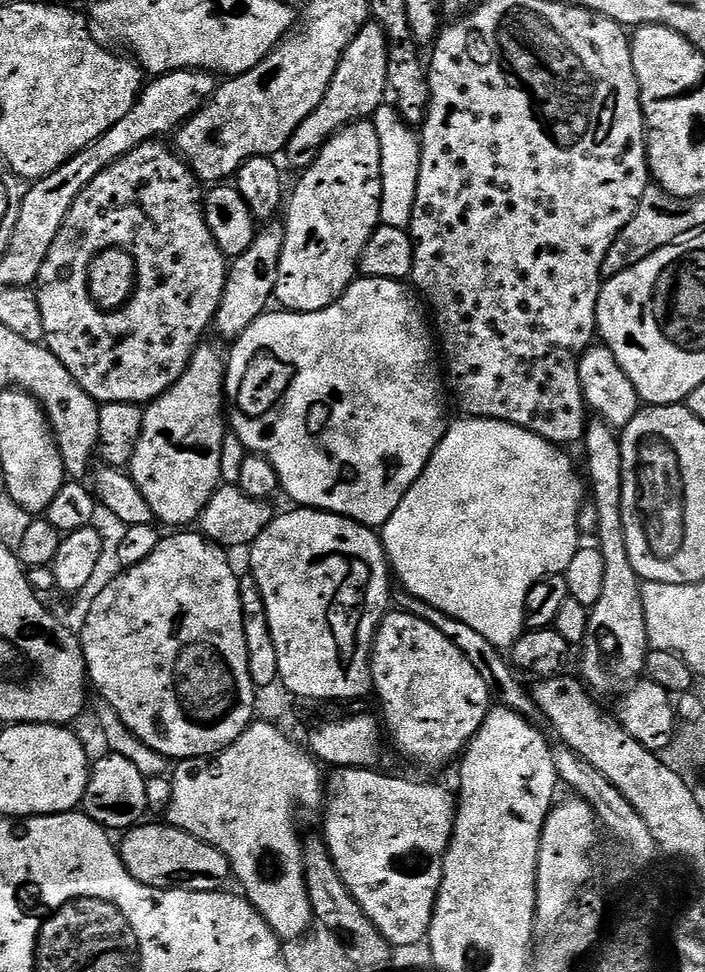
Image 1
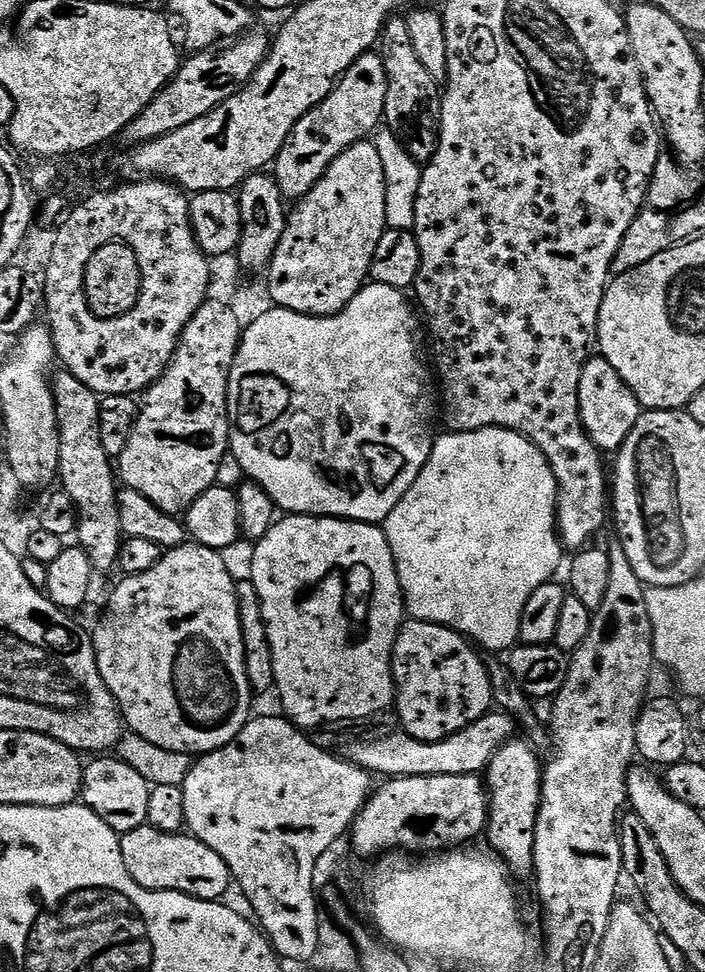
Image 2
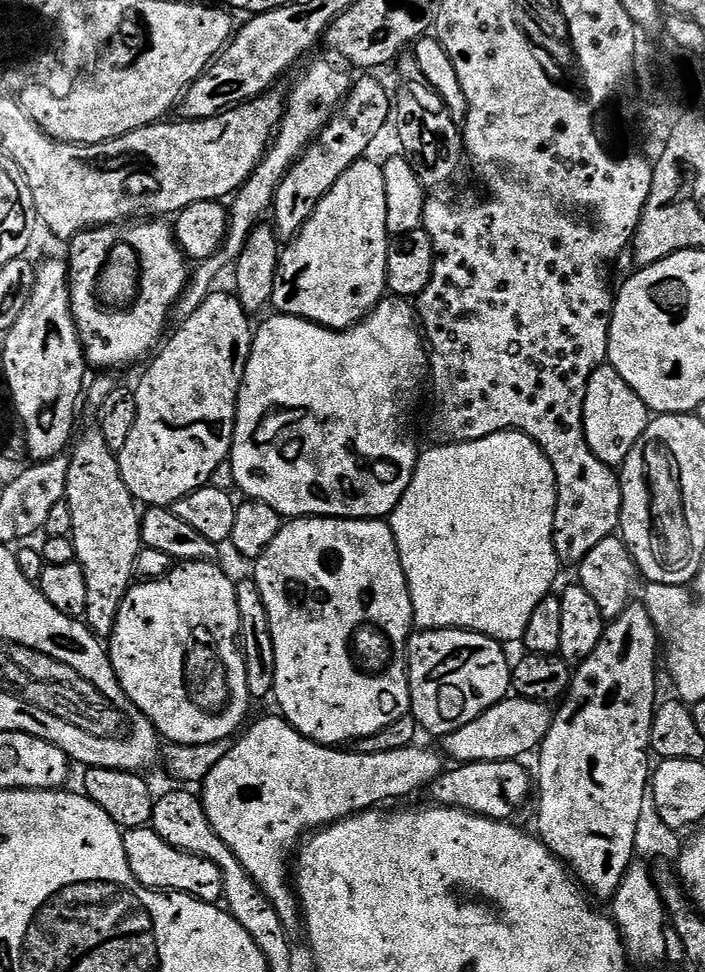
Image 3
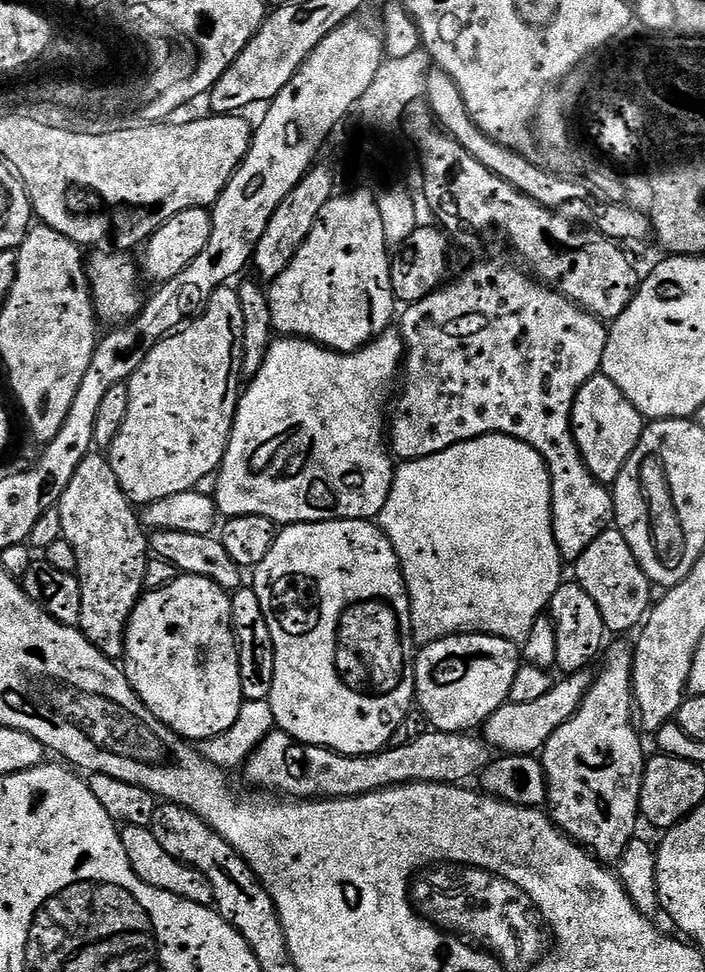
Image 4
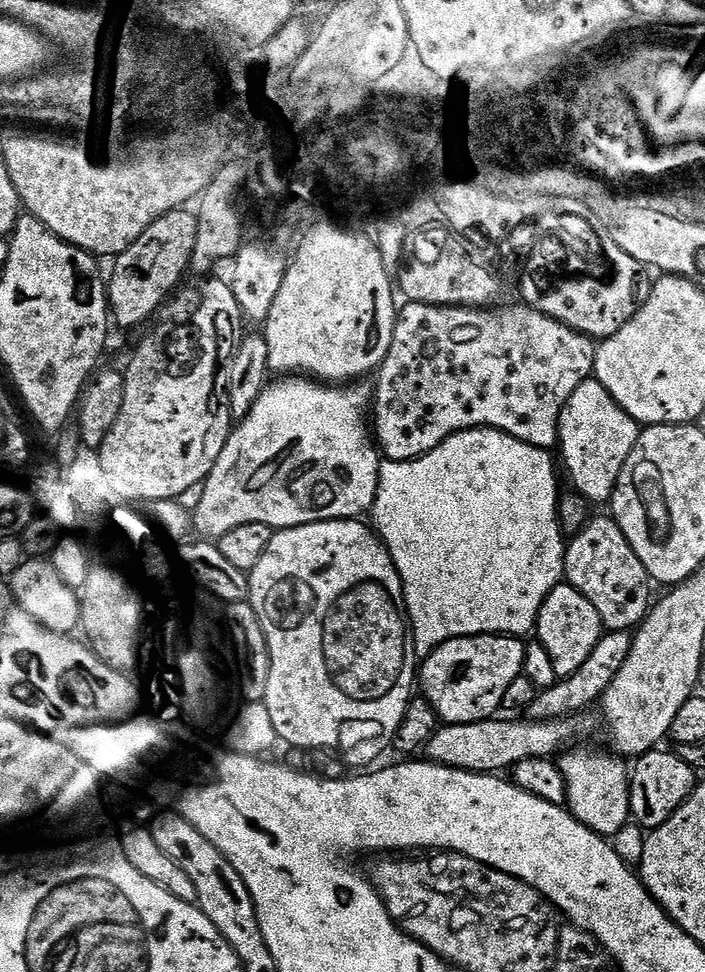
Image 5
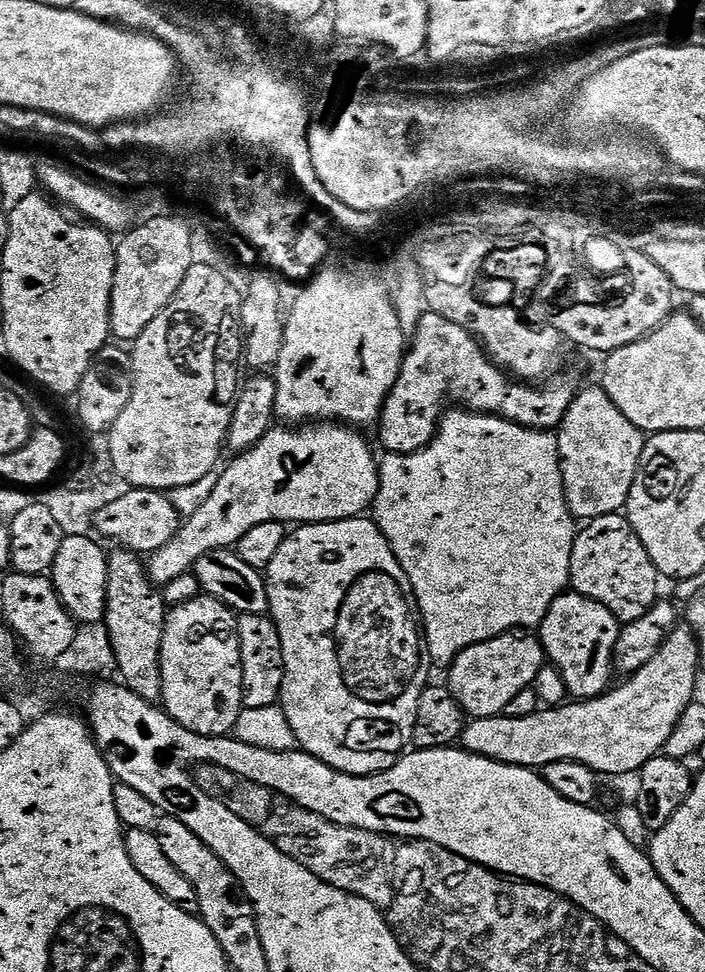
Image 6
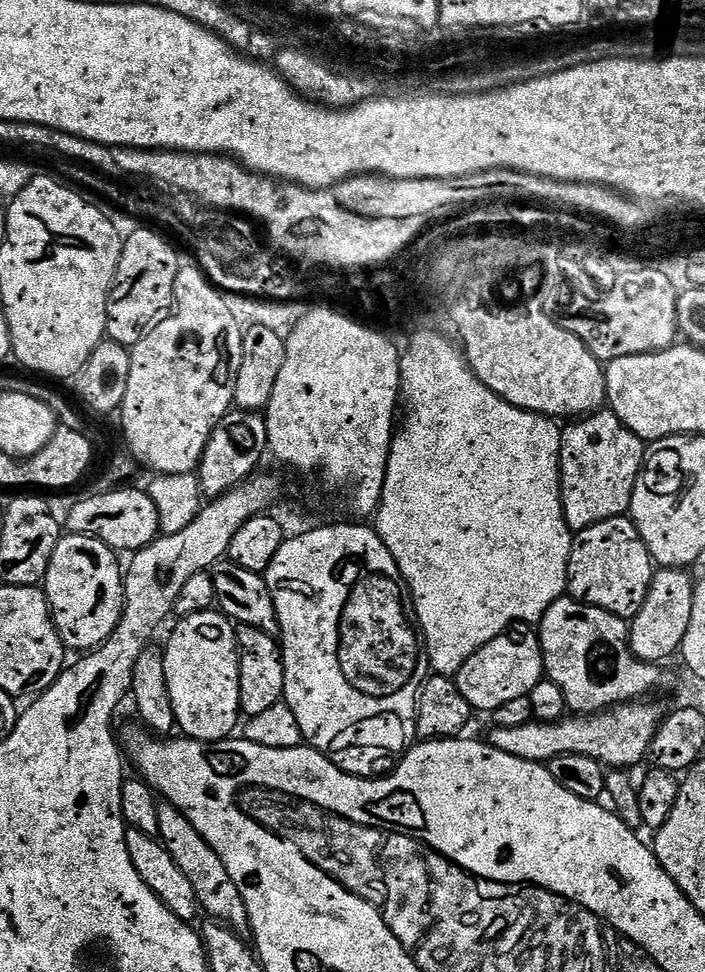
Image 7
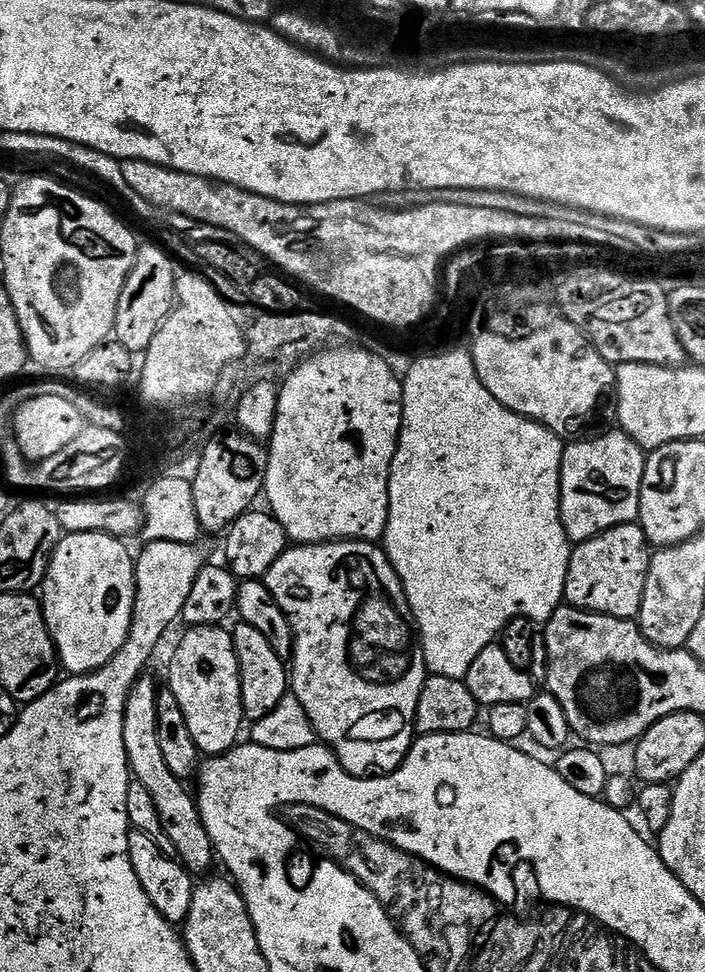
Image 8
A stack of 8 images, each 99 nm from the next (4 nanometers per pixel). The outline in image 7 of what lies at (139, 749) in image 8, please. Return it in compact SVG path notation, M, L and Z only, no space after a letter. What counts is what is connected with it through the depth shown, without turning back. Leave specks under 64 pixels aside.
M164 802L158 810L158 839L161 844L170 850L170 858L186 874L190 886L194 886L194 894L198 894L198 902L205 913L209 912L213 921L227 924L233 930L244 930L248 928L248 911L246 902L242 902L242 894L238 894L238 886L234 886L234 878L223 864L222 858L218 858L216 851L194 830L190 818L182 814L182 810L175 805Z

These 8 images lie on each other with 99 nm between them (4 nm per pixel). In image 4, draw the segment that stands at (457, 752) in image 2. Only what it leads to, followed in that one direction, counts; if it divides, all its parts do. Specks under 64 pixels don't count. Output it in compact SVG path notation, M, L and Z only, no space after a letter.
M588 670L567 673L563 678L557 679L550 694L545 694L534 702L509 702L494 710L494 714L490 714L490 718L482 725L483 740L488 743L489 748L500 754L526 756L539 753L554 730L558 730L558 726L565 724L582 706L594 681L593 673L590 673Z

